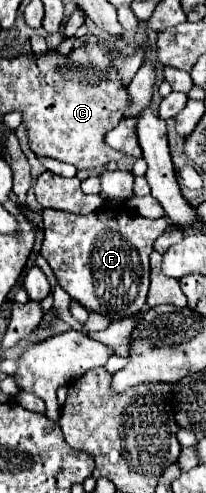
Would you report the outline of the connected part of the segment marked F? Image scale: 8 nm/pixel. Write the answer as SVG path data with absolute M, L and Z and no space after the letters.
M102 205L98 211L90 215L76 215L58 209L44 209L44 243L42 255L48 261L50 269L54 271L60 287L78 303L82 303L88 311L96 311L108 315L110 319L122 319L136 315L146 305L148 295L148 277L150 277L150 263L148 257L154 251L154 241L168 231L170 221L166 217L160 219L146 219L126 205Z

